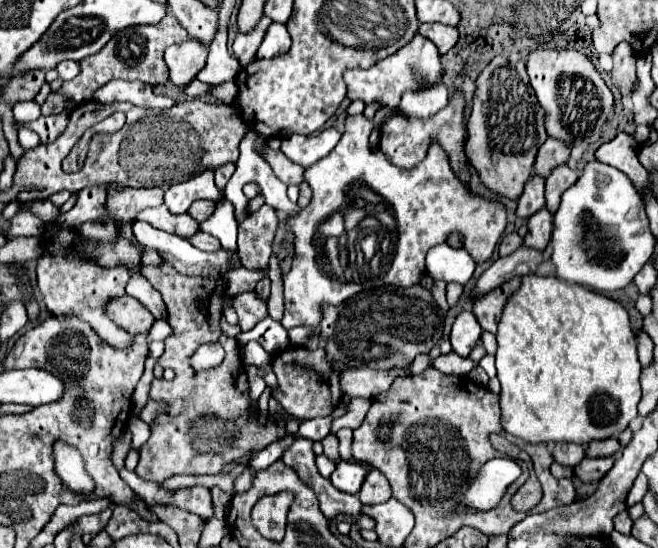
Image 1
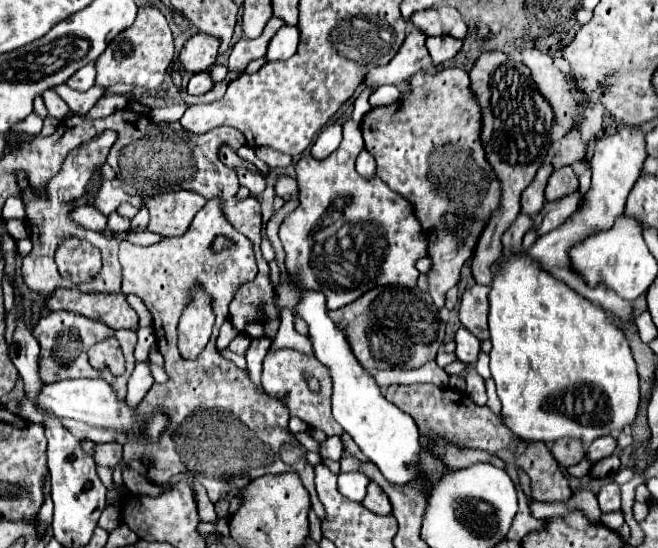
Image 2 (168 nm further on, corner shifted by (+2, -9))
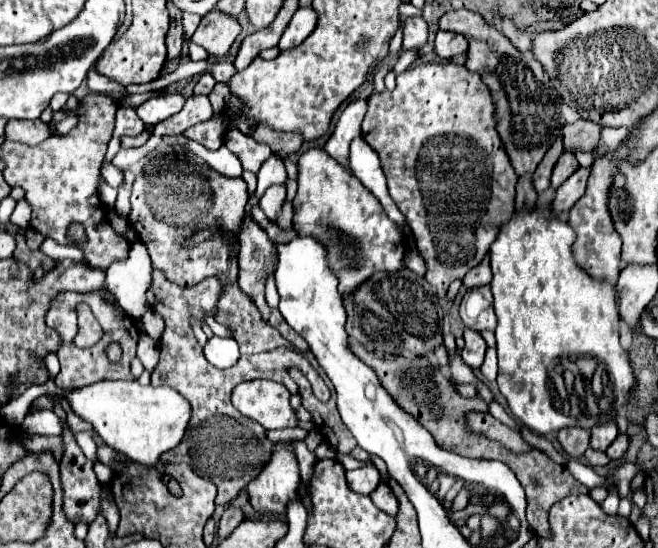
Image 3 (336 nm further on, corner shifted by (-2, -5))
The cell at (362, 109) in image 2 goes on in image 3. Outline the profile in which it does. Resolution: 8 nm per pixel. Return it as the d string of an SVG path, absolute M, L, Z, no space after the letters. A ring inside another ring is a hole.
M405 51L399 56L394 68L393 72L395 75L399 75L404 72L408 67L415 61L417 58L418 52L416 51Z

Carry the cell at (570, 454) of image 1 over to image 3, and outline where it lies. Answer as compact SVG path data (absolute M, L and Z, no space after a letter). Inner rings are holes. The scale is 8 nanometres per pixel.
M570 427L570 429L562 429L558 431L558 441L562 445L562 449L566 451L568 457L582 457L584 451L590 445L590 433L586 429L578 429L578 427Z

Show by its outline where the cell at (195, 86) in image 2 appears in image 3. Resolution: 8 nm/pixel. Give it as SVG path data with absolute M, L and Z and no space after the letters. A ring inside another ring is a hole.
M176 93L176 95L164 95L164 97L152 97L148 101L144 101L136 113L138 117L148 123L148 125L156 125L160 123L162 119L178 113L186 103L186 97L182 93Z

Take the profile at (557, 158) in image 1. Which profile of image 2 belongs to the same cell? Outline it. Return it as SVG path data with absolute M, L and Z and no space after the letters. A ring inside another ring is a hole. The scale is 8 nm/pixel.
M568 131L562 139L552 143L552 165L560 169L564 165L572 165L574 161L582 161L586 155L586 143L580 139L580 131Z

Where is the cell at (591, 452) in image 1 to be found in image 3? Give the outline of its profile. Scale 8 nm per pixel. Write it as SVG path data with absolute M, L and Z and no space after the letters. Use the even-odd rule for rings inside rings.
M614 421L604 423L602 427L594 427L592 431L592 439L590 439L590 447L596 451L606 451L612 441L618 437L618 427Z

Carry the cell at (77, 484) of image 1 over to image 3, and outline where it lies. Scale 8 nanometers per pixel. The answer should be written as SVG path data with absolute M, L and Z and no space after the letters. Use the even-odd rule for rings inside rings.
M50 395L54 399L54 413L58 415L64 431L62 431L62 443L64 443L64 455L60 459L60 483L62 483L62 491L64 491L64 513L66 513L66 519L70 519L70 523L78 525L78 523L86 523L90 525L96 515L100 513L100 501L102 501L102 483L98 481L96 473L94 473L94 463L90 463L90 459L86 459L86 455L82 453L82 449L78 447L76 439L74 439L74 433L66 421L66 411L60 407L60 397L58 395Z

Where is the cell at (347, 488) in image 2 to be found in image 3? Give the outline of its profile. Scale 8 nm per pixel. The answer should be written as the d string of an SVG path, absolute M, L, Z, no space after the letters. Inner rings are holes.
M364 465L360 469L346 471L346 481L354 493L370 495L376 489L376 485L380 483L380 473L374 465Z

